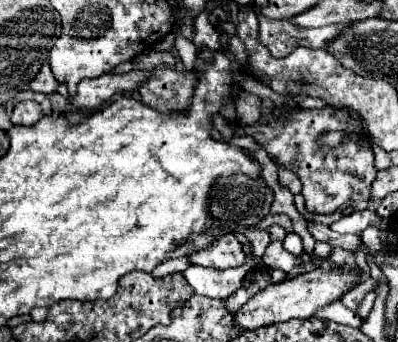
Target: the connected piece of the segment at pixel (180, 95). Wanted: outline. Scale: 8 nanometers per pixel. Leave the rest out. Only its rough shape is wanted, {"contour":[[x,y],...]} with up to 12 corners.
{"contour":[[158,64],[138,90],[158,110],[190,104],[194,70]]}

